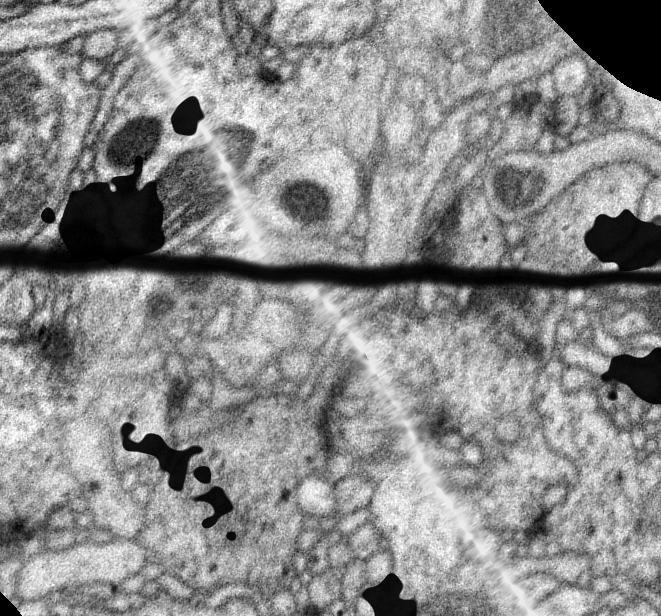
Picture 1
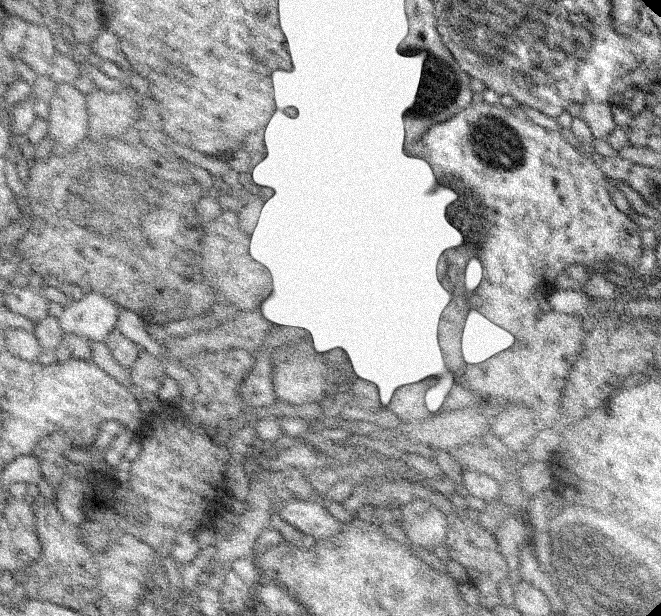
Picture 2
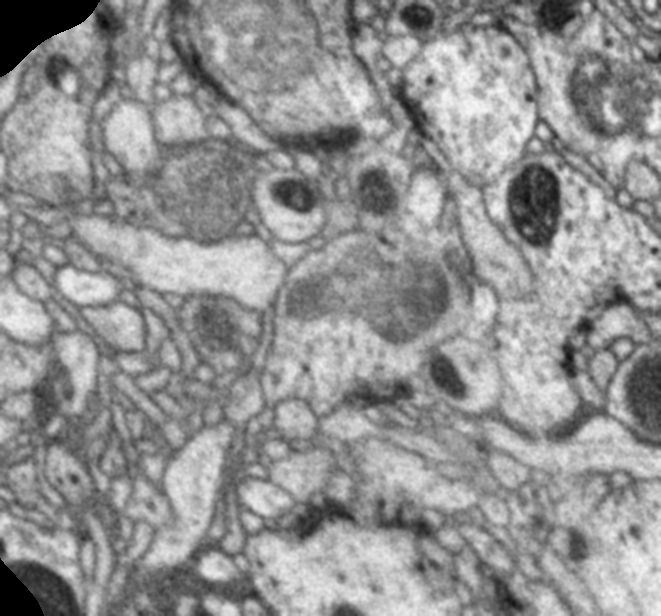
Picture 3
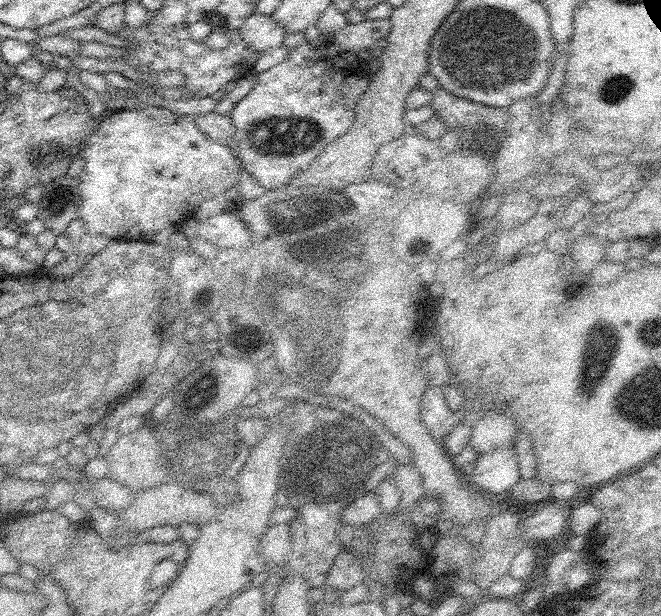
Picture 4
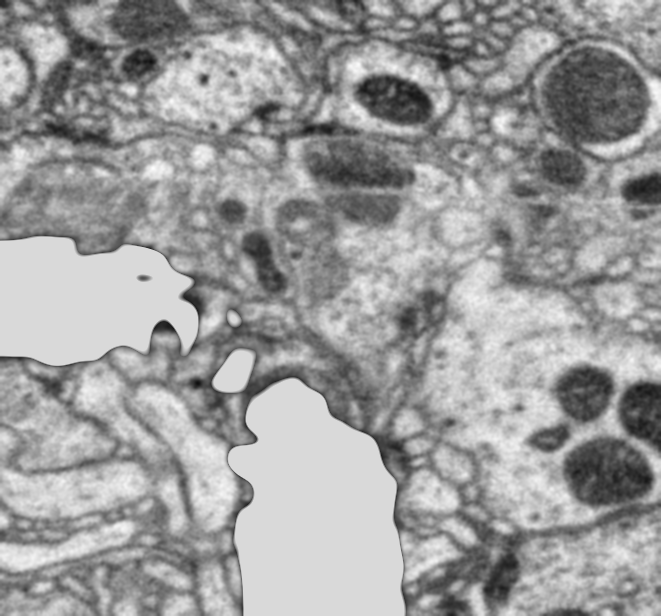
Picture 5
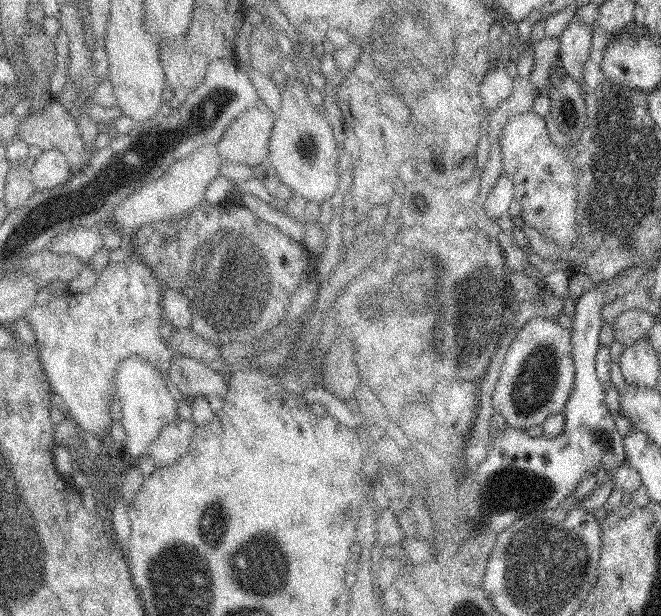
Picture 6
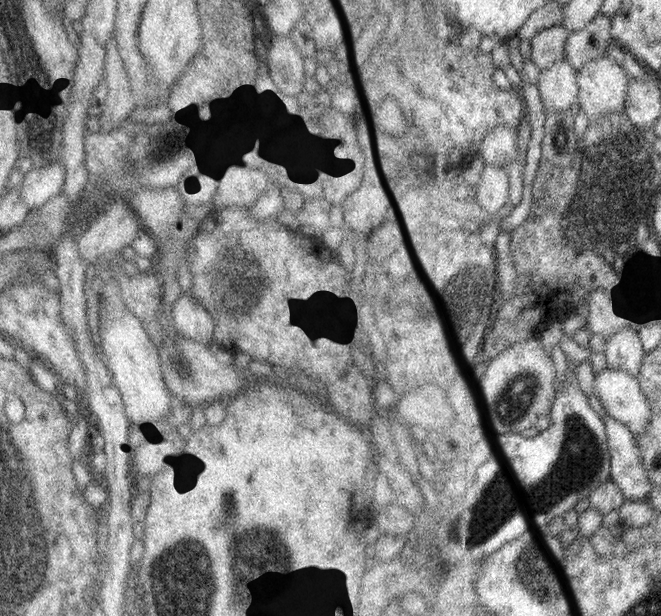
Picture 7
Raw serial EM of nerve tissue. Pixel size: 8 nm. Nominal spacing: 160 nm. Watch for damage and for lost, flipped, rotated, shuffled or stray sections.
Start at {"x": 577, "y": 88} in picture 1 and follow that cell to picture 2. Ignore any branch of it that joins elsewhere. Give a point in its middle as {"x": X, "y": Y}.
{"x": 530, "y": 603}

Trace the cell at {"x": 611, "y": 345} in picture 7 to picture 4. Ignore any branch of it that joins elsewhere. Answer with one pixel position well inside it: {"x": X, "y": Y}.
{"x": 299, "y": 9}

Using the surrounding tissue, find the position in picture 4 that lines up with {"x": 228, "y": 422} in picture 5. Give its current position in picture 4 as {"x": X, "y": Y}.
{"x": 277, "y": 495}

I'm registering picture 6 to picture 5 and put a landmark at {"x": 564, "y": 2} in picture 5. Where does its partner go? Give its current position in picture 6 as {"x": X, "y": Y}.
{"x": 649, "y": 524}

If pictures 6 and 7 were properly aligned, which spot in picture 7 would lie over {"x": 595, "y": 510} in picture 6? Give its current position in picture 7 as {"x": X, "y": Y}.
{"x": 581, "y": 515}

